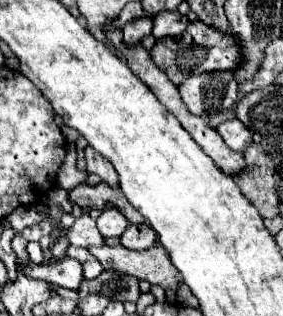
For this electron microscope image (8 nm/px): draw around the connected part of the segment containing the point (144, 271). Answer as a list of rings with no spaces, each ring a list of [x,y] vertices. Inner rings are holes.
[[[101,246],[89,248],[89,252],[103,264],[105,270],[131,274],[149,284],[157,284],[163,290],[177,290],[181,274],[177,274],[167,250],[153,246],[153,250],[125,250],[125,246]]]

